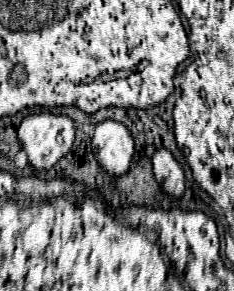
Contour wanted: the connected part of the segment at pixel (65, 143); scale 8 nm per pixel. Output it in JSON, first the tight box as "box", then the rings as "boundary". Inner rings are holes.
{"box":[17,113,75,171],"boundary":[[[37,113],[23,119],[17,129],[17,137],[29,157],[29,163],[43,171],[51,169],[71,151],[75,141],[75,125],[67,115]]]}

